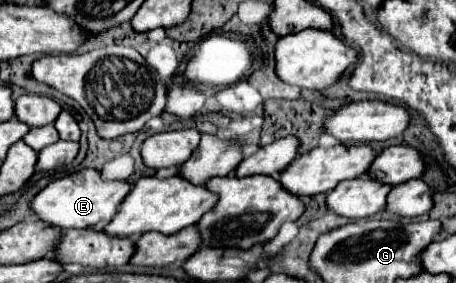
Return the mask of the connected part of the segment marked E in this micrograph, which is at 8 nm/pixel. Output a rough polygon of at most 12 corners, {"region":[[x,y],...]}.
{"region":[[93,168],[61,176],[29,208],[55,228],[101,230],[127,182]]}

